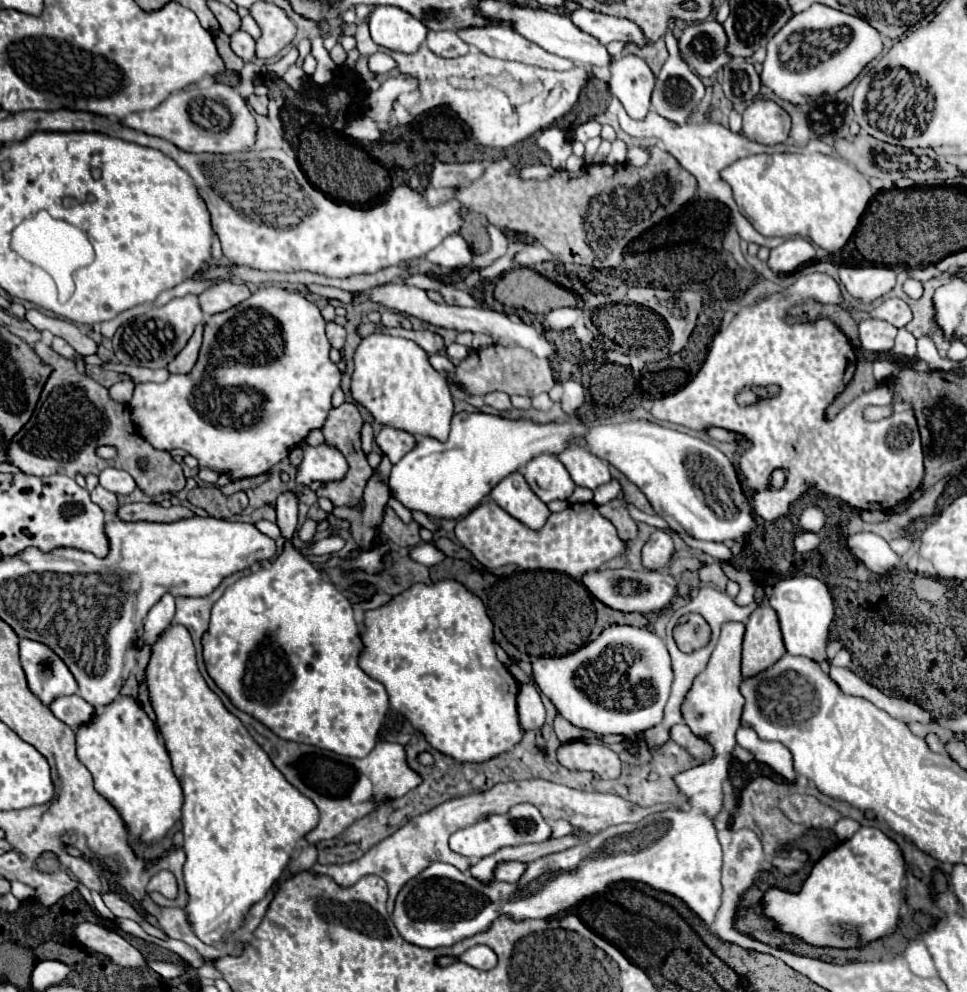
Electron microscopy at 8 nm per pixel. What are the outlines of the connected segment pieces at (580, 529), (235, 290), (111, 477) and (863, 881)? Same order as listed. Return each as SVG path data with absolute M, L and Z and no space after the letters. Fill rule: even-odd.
M486 500L456 524L456 538L490 570L518 564L522 570L558 570L572 578L600 570L604 562L626 552L624 540L618 538L614 524L598 512L596 504L570 504L564 512L550 514L540 530L530 530L496 502Z
M220 282L218 286L212 286L206 292L202 292L198 300L204 314L218 314L244 302L248 296L250 296L250 290L246 284Z
M106 468L100 474L100 486L102 488L110 488L110 486L128 486L130 476L124 470L116 470L116 468Z
M862 826L850 840L824 854L824 858L812 868L812 874L802 884L798 894L770 888L764 894L764 914L780 926L782 932L794 934L814 946L856 948L872 940L888 936L896 930L900 918L900 906L904 904L904 858L894 840L882 834L878 828Z

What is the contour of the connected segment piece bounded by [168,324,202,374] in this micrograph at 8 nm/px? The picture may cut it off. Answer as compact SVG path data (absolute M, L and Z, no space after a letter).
M202 324L196 326L192 338L188 340L188 344L184 346L184 350L168 364L168 372L172 374L188 374L196 360L198 360L198 352L200 352L200 344L202 344Z

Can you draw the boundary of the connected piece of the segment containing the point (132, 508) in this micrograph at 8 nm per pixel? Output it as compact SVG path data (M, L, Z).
M124 504L118 508L118 518L128 522L176 522L182 518L190 518L194 512L184 506L162 508L158 504Z

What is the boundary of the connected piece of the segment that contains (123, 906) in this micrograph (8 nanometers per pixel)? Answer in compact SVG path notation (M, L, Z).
M108 892L108 894L104 894L102 898L104 898L104 904L110 908L110 912L112 912L116 918L130 918L130 920L136 920L136 922L142 922L142 920L146 920L148 924L156 926L156 920L154 920L152 916L144 916L144 914L136 912L136 910L134 910L134 906L132 906L130 902L122 900L118 894L114 894L114 892Z

